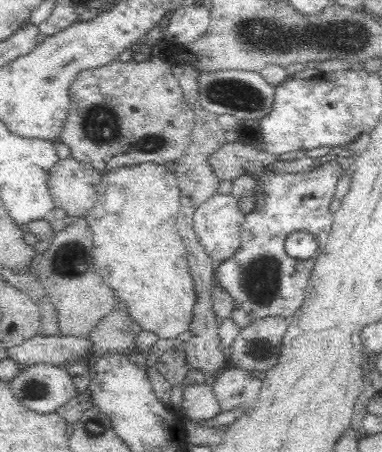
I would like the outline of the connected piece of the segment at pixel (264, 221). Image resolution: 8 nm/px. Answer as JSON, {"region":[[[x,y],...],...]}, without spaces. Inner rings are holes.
{"region":[[[336,160],[328,161],[317,166],[316,169],[298,176],[292,172],[274,173],[269,167],[257,177],[255,188],[255,202],[257,207],[245,215],[244,223],[240,230],[240,248],[226,258],[224,262],[216,265],[216,284],[220,285],[224,292],[233,299],[233,310],[231,319],[236,327],[244,330],[251,322],[268,317],[284,317],[290,319],[295,310],[302,305],[306,299],[306,291],[313,264],[320,256],[321,250],[326,246],[333,220],[333,208],[336,205],[334,199],[335,186],[342,177],[342,168]],[[304,231],[314,234],[318,241],[318,250],[314,256],[306,260],[298,260],[288,256],[285,249],[285,240],[292,232]]]}

